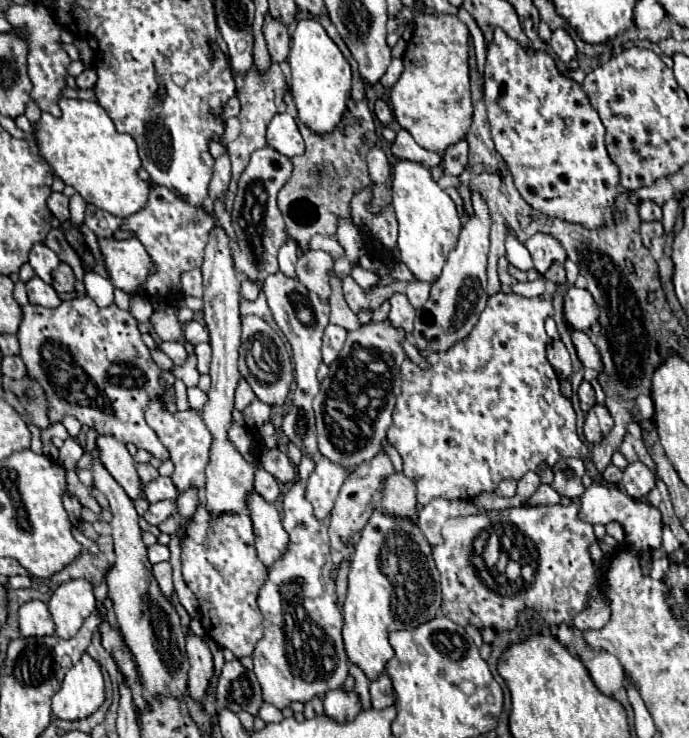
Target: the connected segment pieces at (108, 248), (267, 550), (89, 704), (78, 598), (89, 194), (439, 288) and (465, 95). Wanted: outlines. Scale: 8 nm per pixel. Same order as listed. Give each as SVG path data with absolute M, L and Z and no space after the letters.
M98 238L98 248L104 258L110 282L134 296L140 292L146 278L154 272L154 264L138 238L106 240Z
M258 492L248 494L246 506L254 526L258 558L268 566L268 562L288 546L288 534L284 534L284 528L280 526L280 514L274 504L268 504Z
M84 654L64 676L60 690L52 696L52 714L60 720L82 720L104 702L104 678L100 664Z
M70 580L60 584L48 602L48 610L56 624L56 636L62 640L72 638L88 614L92 614L94 606L96 598L88 580Z
M62 98L60 108L60 118L44 112L36 124L40 154L46 162L50 162L56 176L60 176L64 184L82 194L86 202L110 212L112 216L126 218L146 208L150 188L138 176L142 162L138 158L134 138L130 134L118 132L98 102Z
M472 194L474 204L474 218L470 218L464 228L460 230L458 246L450 252L440 278L434 282L430 290L428 302L416 310L414 318L414 344L418 350L432 350L432 352L446 352L456 342L466 338L472 328L476 326L488 294L486 294L486 254L488 254L488 230L490 218L488 208L480 194Z
M414 2L414 8L412 8L412 10L414 10L414 32L412 32L412 38L408 40L406 52L404 52L404 56L402 56L404 72L402 72L402 76L398 78L398 82L396 82L396 84L392 86L392 90L390 90L390 104L392 104L394 120L396 120L404 130L408 130L408 132L412 134L412 138L414 138L422 148L432 150L432 152L438 152L438 154L442 156L448 146L460 142L460 140L466 136L466 132L468 132L468 128L470 128L470 122L472 122L472 98L470 98L470 76L468 76L468 38L470 38L470 32L468 32L468 28L466 28L466 24L460 22L458 16L454 16L454 14L438 14L436 10L424 6L422 2Z

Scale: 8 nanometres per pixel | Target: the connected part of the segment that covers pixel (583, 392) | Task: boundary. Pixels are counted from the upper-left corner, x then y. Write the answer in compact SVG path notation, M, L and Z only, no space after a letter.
M582 382L578 388L578 398L580 398L580 408L584 412L588 412L594 404L596 404L596 396L594 396L594 388L590 386L590 382Z

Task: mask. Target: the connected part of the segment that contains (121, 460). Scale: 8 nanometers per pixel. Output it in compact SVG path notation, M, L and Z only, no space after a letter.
M98 436L96 444L100 446L100 460L112 478L126 490L126 494L136 502L142 496L142 482L136 472L134 458L126 450L126 446L112 436Z

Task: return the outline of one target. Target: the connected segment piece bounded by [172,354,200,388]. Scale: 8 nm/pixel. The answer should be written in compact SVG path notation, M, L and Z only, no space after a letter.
M190 354L188 356L188 360L186 360L186 364L182 364L182 366L174 366L174 376L178 378L178 380L182 380L188 388L190 386L196 386L198 384L198 370L196 370L196 356L194 354Z

